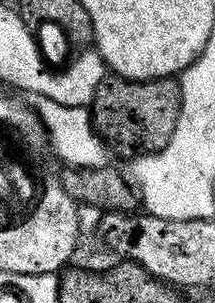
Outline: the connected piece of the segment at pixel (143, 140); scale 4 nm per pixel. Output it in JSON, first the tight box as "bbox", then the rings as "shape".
{"bbox":[91,76,182,153],"shape":[[[114,76],[103,80],[99,83],[91,104],[93,128],[103,133],[105,129],[104,136],[110,142],[113,140],[121,153],[158,153],[163,147],[167,147],[177,126],[181,114],[182,92],[182,86],[173,77],[127,81],[123,77]]]}

